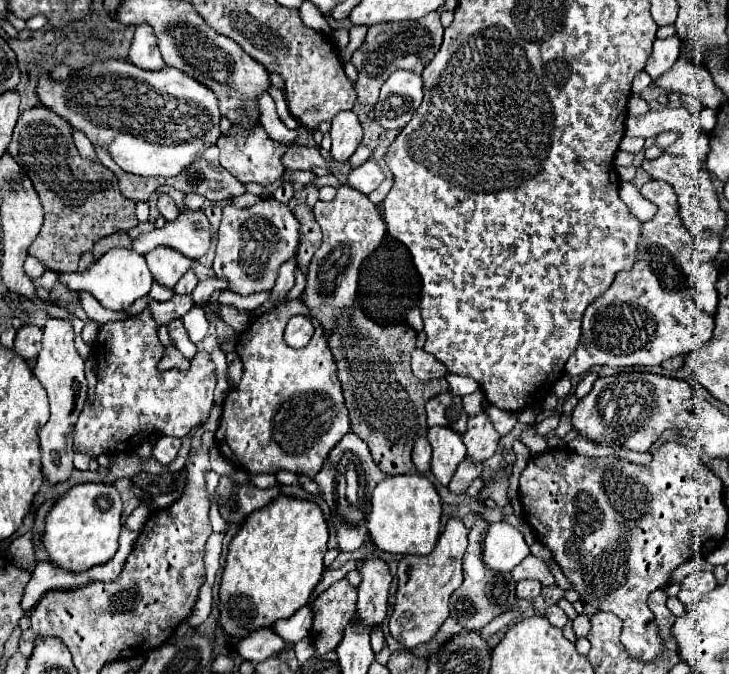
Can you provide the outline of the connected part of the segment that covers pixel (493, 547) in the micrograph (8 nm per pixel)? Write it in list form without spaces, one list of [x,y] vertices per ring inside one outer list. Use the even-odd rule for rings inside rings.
[[[492,523],[484,539],[482,555],[488,569],[512,571],[530,555],[530,549],[518,529],[508,523]]]

